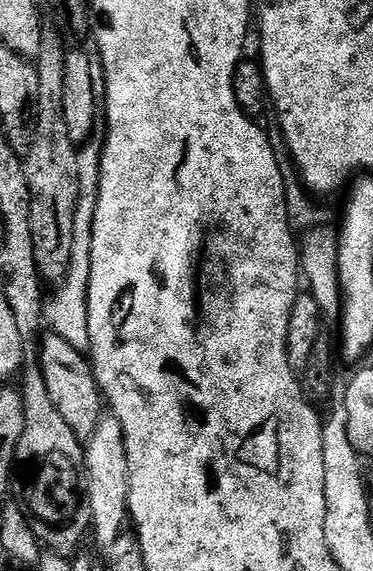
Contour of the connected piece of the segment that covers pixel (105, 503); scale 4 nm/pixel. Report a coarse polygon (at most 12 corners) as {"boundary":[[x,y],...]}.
{"boundary":[[104,415],[85,443],[85,500],[105,551],[129,521],[121,423]]}

